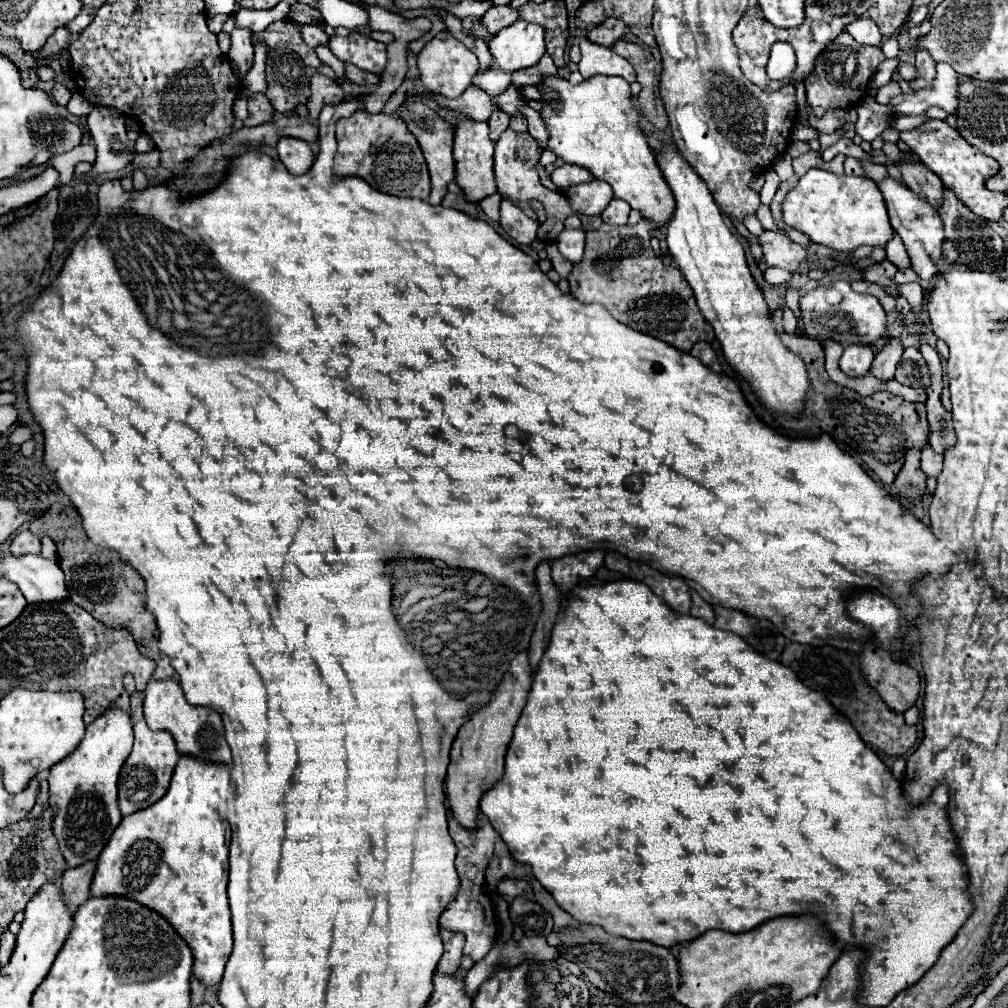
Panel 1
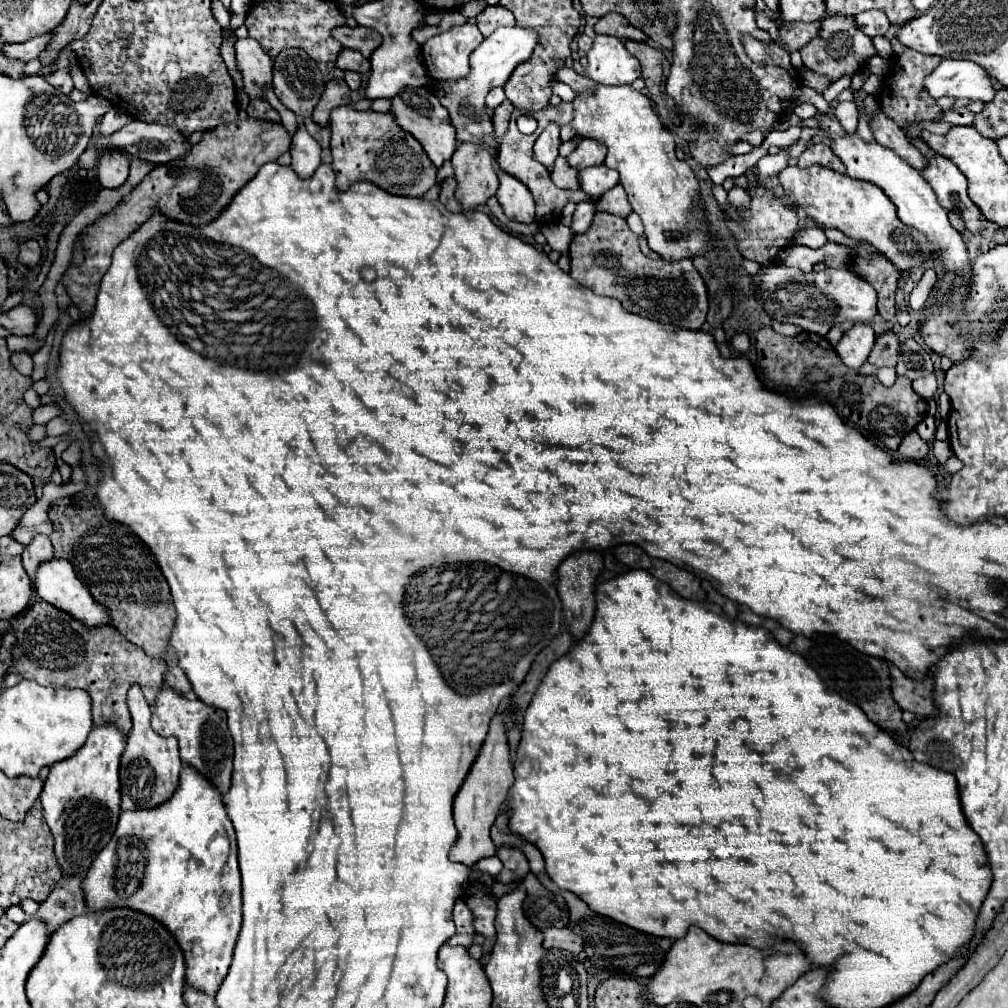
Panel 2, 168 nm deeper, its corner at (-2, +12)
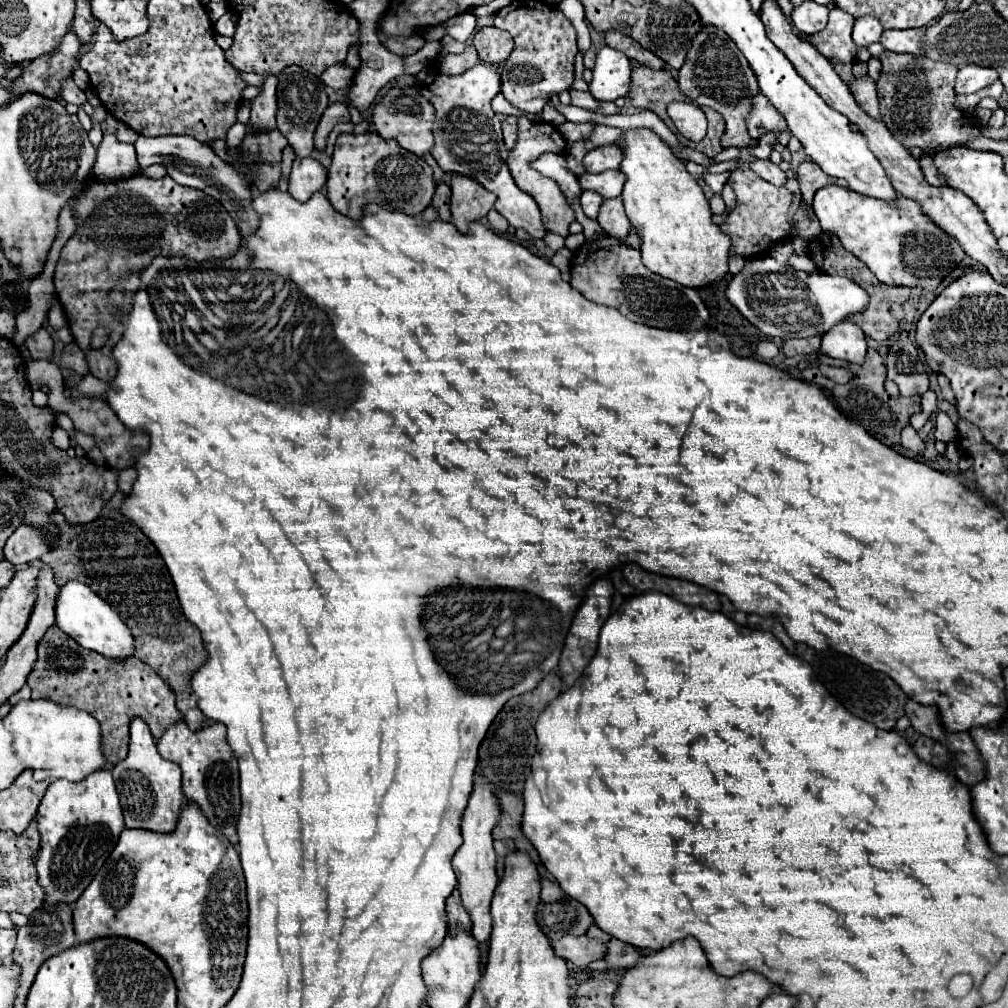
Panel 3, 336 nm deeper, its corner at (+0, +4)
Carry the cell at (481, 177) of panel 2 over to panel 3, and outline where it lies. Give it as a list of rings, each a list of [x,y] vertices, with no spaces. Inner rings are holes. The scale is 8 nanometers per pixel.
[[[451,176],[451,216],[453,226],[459,232],[467,232],[469,224],[487,216],[495,204],[493,192],[485,190],[481,184],[467,176]]]

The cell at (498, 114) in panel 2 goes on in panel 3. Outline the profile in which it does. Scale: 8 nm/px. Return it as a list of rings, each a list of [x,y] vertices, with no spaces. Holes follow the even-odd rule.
[[[507,116],[503,120],[503,138],[505,138],[505,146],[511,150],[517,142],[517,118],[515,116]]]

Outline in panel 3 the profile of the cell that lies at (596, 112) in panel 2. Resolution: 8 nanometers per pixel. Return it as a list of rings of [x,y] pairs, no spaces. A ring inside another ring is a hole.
[[[627,130],[623,138],[627,146],[623,146],[625,158],[621,172],[625,172],[627,182],[621,198],[643,242],[643,264],[651,272],[689,288],[705,288],[721,282],[729,272],[727,254],[731,240],[713,222],[709,202],[695,178],[653,130]]]

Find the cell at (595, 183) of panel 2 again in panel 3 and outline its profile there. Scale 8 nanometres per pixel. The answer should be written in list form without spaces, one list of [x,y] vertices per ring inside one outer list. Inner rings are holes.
[[[605,170],[601,174],[585,172],[579,176],[579,184],[583,190],[595,190],[603,198],[617,198],[625,186],[625,174],[621,170]]]

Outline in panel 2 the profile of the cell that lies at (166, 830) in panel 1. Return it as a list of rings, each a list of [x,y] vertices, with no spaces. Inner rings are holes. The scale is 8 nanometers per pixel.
[[[183,764],[179,788],[175,796],[167,800],[167,804],[161,808],[121,812],[115,836],[93,860],[83,880],[83,892],[89,910],[127,906],[167,924],[171,934],[177,936],[181,950],[185,952],[187,984],[211,996],[227,976],[233,948],[241,930],[241,876],[239,868],[225,868],[233,842],[231,834],[225,828],[225,820],[227,814],[221,792],[207,778],[203,778],[201,772],[195,772],[195,768],[189,764]]]

